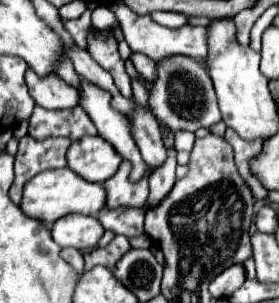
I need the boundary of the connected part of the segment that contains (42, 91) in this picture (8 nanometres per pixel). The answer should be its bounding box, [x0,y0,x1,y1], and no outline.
[26,70,78,110]

